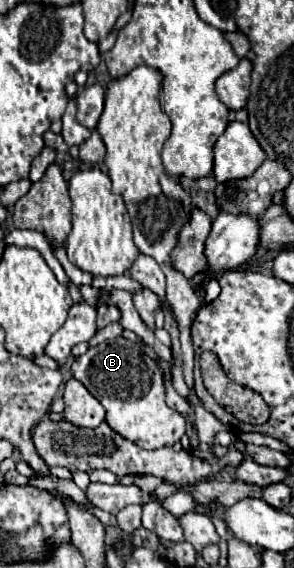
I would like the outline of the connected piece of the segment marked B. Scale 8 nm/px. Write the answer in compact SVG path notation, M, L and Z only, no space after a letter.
M121 336L115 340L105 340L99 346L91 346L83 356L75 358L75 362L71 364L71 372L73 378L77 378L103 404L103 408L107 410L107 424L123 438L135 442L137 446L145 450L157 450L163 446L173 446L185 434L187 420L177 410L165 404L165 384L157 364L137 344L129 342L127 338Z

